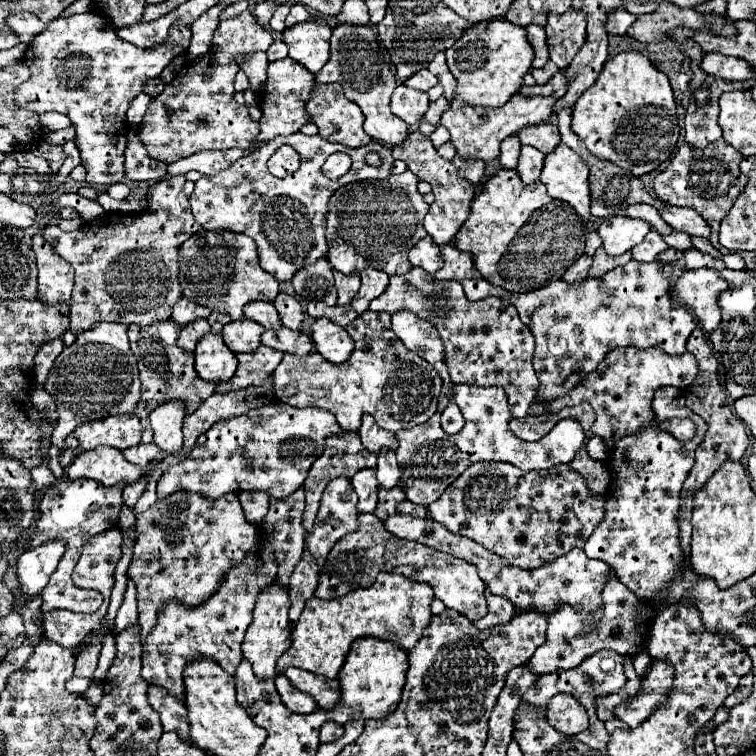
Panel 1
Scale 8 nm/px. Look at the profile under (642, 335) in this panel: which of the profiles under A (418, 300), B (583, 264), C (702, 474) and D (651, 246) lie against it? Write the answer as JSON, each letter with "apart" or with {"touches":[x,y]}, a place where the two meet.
{"A":{"touches":[534,343]},"B":{"touches":[574,281]},"C":{"touches":[688,337]},"D":{"touches":[642,262]}}

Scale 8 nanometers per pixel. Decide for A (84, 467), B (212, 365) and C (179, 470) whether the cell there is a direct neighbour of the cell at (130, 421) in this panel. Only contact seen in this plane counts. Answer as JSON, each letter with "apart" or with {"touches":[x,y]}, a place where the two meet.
{"A":{"touches":[100,445]},"B":"apart","C":"apart"}

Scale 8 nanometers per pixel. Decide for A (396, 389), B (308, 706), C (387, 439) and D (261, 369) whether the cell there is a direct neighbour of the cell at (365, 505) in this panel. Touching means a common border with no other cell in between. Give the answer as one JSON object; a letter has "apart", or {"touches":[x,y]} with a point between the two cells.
{"A":"apart","B":"apart","C":"apart","D":"apart"}

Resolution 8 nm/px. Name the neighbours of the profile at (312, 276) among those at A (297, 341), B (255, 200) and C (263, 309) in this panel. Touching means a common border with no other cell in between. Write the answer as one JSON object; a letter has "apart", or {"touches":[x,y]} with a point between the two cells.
{"A":"apart","B":{"touches":[307,266]},"C":"apart"}

